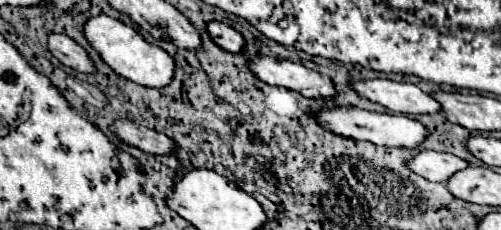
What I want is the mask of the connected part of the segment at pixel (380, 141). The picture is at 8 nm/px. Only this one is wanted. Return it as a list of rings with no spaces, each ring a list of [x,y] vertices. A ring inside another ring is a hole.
[[[332,107],[326,109],[318,115],[322,127],[326,127],[328,131],[342,135],[342,137],[352,137],[352,139],[364,139],[376,145],[386,145],[386,147],[406,147],[406,149],[414,149],[418,147],[426,137],[428,137],[428,129],[420,123],[414,121],[406,115],[390,115],[390,113],[376,113],[376,111],[364,111],[364,109],[356,109],[356,107]]]

